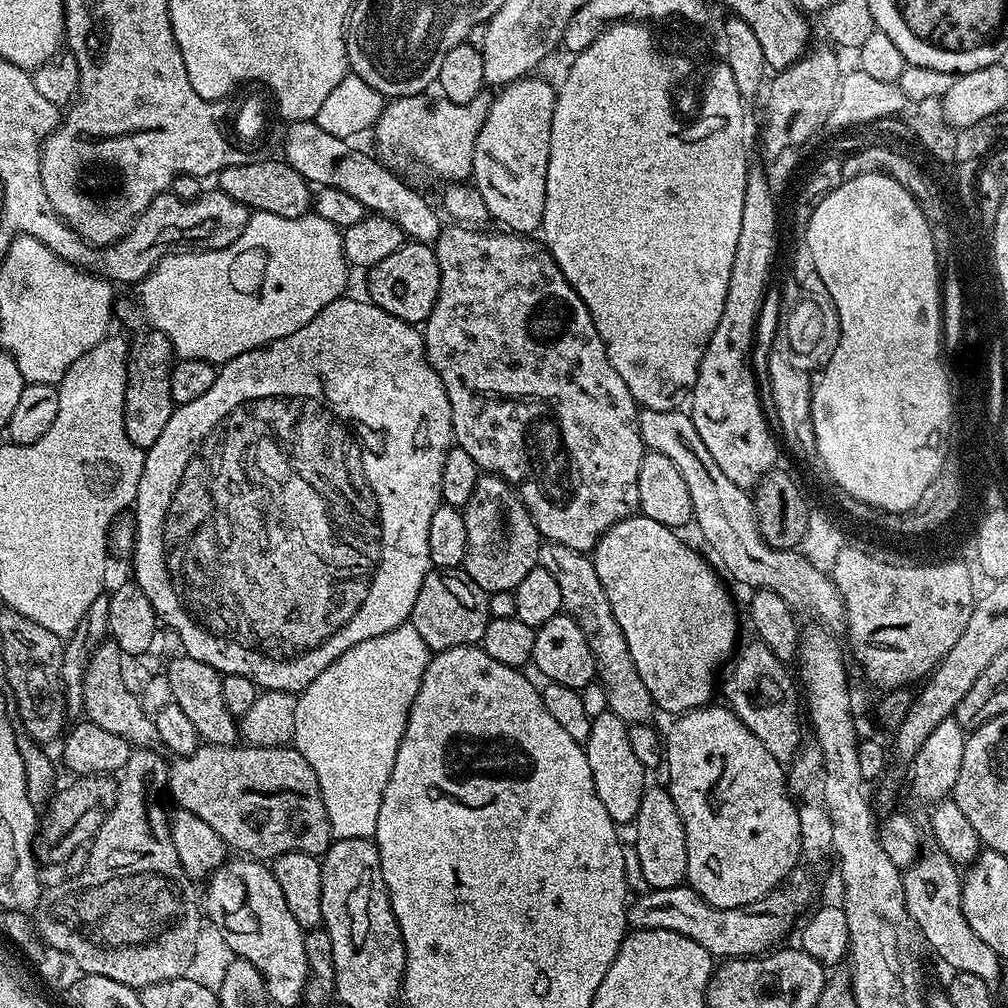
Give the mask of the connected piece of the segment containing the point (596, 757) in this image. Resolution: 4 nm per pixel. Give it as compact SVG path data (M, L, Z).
M604 711L592 717L588 742L584 745L584 753L590 762L590 774L594 778L594 790L602 806L606 806L606 814L610 814L618 826L631 825L635 821L638 802L642 802L646 787L646 770L630 746L628 725L618 714Z

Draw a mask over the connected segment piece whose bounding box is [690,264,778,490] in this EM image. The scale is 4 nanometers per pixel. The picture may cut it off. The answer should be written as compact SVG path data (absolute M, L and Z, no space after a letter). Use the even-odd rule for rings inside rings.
M738 264L733 266L734 274L730 274L730 286L726 290L726 306L722 306L722 318L718 318L718 326L714 330L714 334L710 338L710 342L704 351L704 357L700 363L700 369L696 375L696 384L690 390L690 397L692 396L692 408L690 407L690 415L694 422L694 430L698 430L698 435L702 438L702 443L706 446L706 450L710 450L710 455L714 457L714 462L718 462L718 466L722 469L722 474L726 474L726 478L730 478L730 482L734 482L742 489L755 489L757 484L777 467L776 464L776 444L778 448L778 440L772 432L768 429L770 424L769 417L764 414L764 407L760 404L760 392L756 389L756 379L752 373L752 365L750 363L752 358L752 342L756 339L756 319L760 313L760 307L764 301L764 293L769 291L770 284L768 284L768 275L773 271L774 264Z

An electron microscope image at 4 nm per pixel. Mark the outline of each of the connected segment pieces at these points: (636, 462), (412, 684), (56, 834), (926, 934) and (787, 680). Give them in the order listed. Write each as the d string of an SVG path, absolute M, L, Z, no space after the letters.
M455 222L449 225L449 228L448 225L441 227L440 236L434 241L440 267L440 289L434 302L434 310L430 310L427 320L422 325L422 335L424 353L431 360L438 378L442 378L442 386L446 386L452 411L452 435L455 447L466 450L466 454L470 454L470 458L474 458L474 462L480 467L481 473L501 476L507 484L515 488L545 541L553 540L562 546L570 546L570 550L591 553L605 530L633 515L638 508L638 466L642 466L646 449L642 442L642 434L638 430L640 413L637 402L630 394L630 390L626 390L626 382L618 378L618 370L610 366L606 346L590 318L590 310L586 310L586 302L582 302L574 286L570 286L570 282L556 265L552 253L539 239L529 238L524 234L513 234L507 230L484 232L488 230L480 226Z
M405 622L386 634L378 634L378 638L358 642L358 646L346 650L346 654L342 654L330 666L326 666L326 670L322 670L322 674L318 674L318 678L314 678L314 682L310 682L305 686L304 691L296 696L291 743L302 754L302 758L306 758L306 762L310 762L310 770L314 770L314 774L318 778L322 802L326 806L326 814L330 818L330 830L335 839L375 837L378 826L378 806L382 806L382 793L386 790L386 782L390 782L390 770L394 770L394 758L398 754L402 734L406 730L410 706L418 694L418 686L422 682L429 659L430 650L426 646L426 642L422 642L418 630L414 630L412 623Z
M115 775L76 776L73 781L73 784L66 785L64 789L61 787L43 809L38 835L34 841L36 859L41 865L63 865L64 860L74 854L74 850L85 847L96 835L118 798L118 780Z
M935 846L925 847L909 868L903 869L904 905L916 924L917 933L936 951L944 964L956 972L978 974L982 982L999 985L1002 957L990 950L978 934L974 934L962 908L962 872L944 851Z
M752 638L748 645L739 649L732 669L729 667L728 681L723 681L722 692L727 707L774 754L774 758L782 765L791 765L795 755L802 747L800 740L800 708L802 712L802 696L798 691L797 681L788 673L789 665L778 659L758 638Z

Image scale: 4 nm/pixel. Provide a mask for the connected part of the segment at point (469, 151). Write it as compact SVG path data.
M480 93L468 103L452 103L442 98L434 106L428 98L422 94L399 96L385 105L372 129L375 153L381 163L400 174L418 166L444 182L465 181L472 175L474 144L489 113L491 95Z

